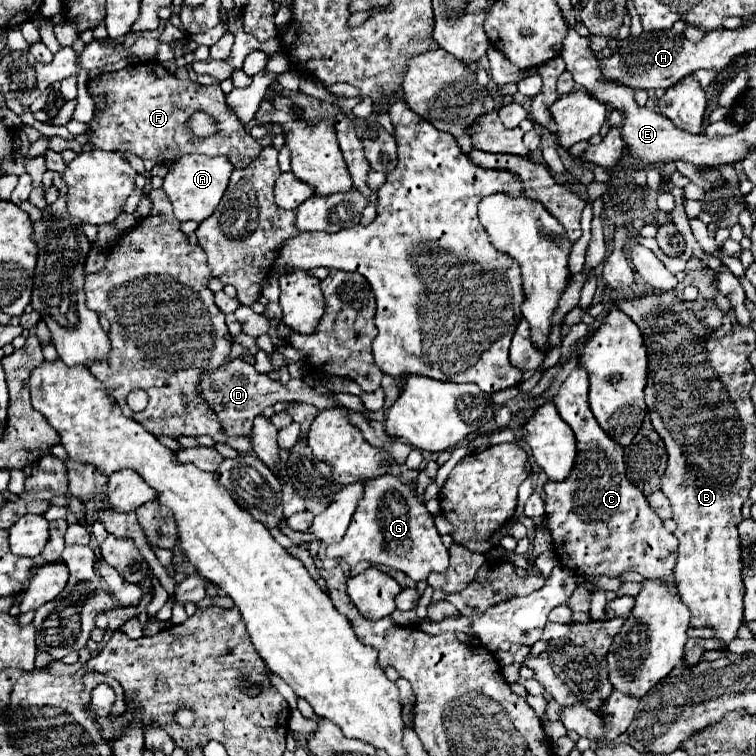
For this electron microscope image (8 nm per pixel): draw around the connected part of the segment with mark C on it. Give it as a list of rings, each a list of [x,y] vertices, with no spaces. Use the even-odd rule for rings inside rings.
[[[577,365],[553,399],[561,419],[569,423],[577,441],[577,459],[569,477],[565,477],[565,481],[543,483],[547,527],[551,531],[555,555],[561,561],[561,565],[573,569],[577,575],[619,577],[623,573],[635,571],[645,579],[661,579],[661,577],[669,579],[673,573],[673,565],[677,561],[677,537],[663,527],[663,521],[649,507],[645,495],[627,479],[623,463],[623,447],[611,441],[609,435],[599,427],[597,419],[589,409],[587,391],[589,391],[587,373]]]

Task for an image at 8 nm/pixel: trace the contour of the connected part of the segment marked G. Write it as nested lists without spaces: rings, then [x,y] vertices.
[[[381,475],[363,483],[363,501],[359,501],[343,541],[327,547],[327,557],[341,557],[347,565],[357,565],[359,561],[387,565],[403,571],[413,581],[425,581],[429,573],[441,573],[449,567],[449,553],[433,523],[433,515],[417,499],[415,489],[393,475]]]

